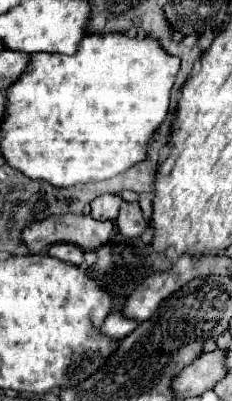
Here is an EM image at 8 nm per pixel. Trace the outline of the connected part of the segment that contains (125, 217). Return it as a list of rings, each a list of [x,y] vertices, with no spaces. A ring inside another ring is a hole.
[[[122,203],[118,213],[118,231],[124,237],[140,237],[148,229],[148,221],[144,219],[144,213],[138,203]]]

